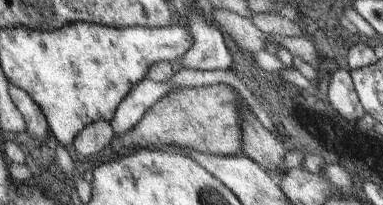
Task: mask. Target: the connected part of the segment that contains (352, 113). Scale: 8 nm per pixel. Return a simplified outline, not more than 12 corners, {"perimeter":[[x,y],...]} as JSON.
{"perimeter":[[340,68],[333,74],[327,100],[354,124],[366,113],[352,76]]}

